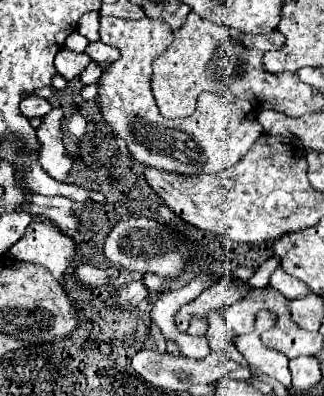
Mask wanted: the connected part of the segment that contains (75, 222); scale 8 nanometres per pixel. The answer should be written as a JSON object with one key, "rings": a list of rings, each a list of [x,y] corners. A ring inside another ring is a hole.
{"rings":[[[34,195],[30,199],[30,213],[46,219],[54,219],[54,223],[68,233],[75,233],[81,227],[79,219],[74,215],[74,201],[68,197],[46,197]]]}

